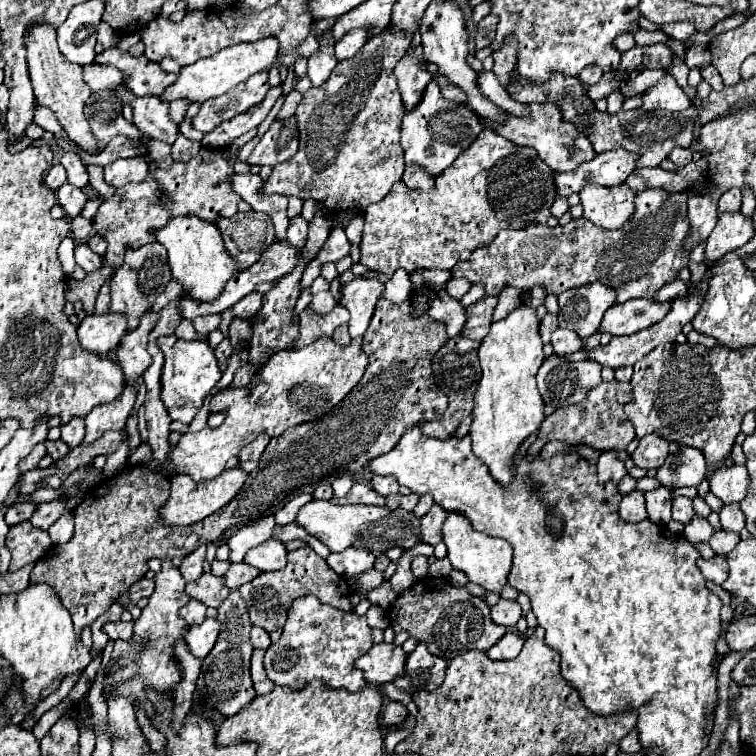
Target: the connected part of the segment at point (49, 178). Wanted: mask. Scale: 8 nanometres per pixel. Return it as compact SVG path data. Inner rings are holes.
M54 165L50 171L48 171L48 175L46 175L46 183L48 183L48 187L50 189L58 189L58 187L62 187L64 183L66 183L66 169L62 167L62 165Z

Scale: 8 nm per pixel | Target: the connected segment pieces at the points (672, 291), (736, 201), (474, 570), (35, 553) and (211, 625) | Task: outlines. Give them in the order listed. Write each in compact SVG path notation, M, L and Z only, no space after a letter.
M676 277L676 279L672 279L668 285L664 285L664 287L656 293L654 301L658 301L658 303L666 303L666 301L682 299L682 297L686 297L686 293L688 293L688 285L686 285L680 277Z
M728 189L720 201L718 201L718 213L726 213L726 211L740 211L742 205L742 193L740 189Z
M450 513L448 521L444 523L444 543L448 547L448 559L454 569L466 573L472 583L482 585L486 591L502 593L512 569L512 545L508 541L474 531L466 517L460 517L460 513Z
M30 521L10 527L6 535L6 547L12 553L10 571L16 571L28 563L34 563L46 555L52 541L46 531L36 529Z
M206 619L204 623L190 627L184 639L190 647L190 653L198 659L204 659L216 645L218 633L220 633L220 623L216 619Z

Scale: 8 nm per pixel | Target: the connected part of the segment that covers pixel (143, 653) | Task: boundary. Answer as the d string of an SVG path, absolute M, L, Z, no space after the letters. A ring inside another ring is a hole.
M164 559L162 561L162 569L160 573L156 573L154 577L156 581L156 591L150 597L150 603L146 609L142 609L142 615L138 621L134 621L134 635L128 643L124 643L122 651L116 651L116 643L114 643L114 651L108 663L108 671L104 677L104 697L116 695L116 697L128 697L130 701L134 701L136 697L140 699L140 707L146 711L146 715L152 719L152 703L146 699L144 693L144 683L150 683L156 691L164 691L164 693L174 693L178 681L180 681L180 669L176 665L176 659L172 657L172 645L176 643L178 637L182 637L186 633L188 623L178 615L178 611L190 601L190 597L186 595L184 587L186 581L180 573L178 567L174 567L172 559Z

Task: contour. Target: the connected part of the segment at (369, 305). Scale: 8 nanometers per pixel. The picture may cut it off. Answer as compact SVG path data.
M354 277L340 287L340 305L350 311L350 337L362 337L374 315L376 301L384 293L384 283L370 277Z

